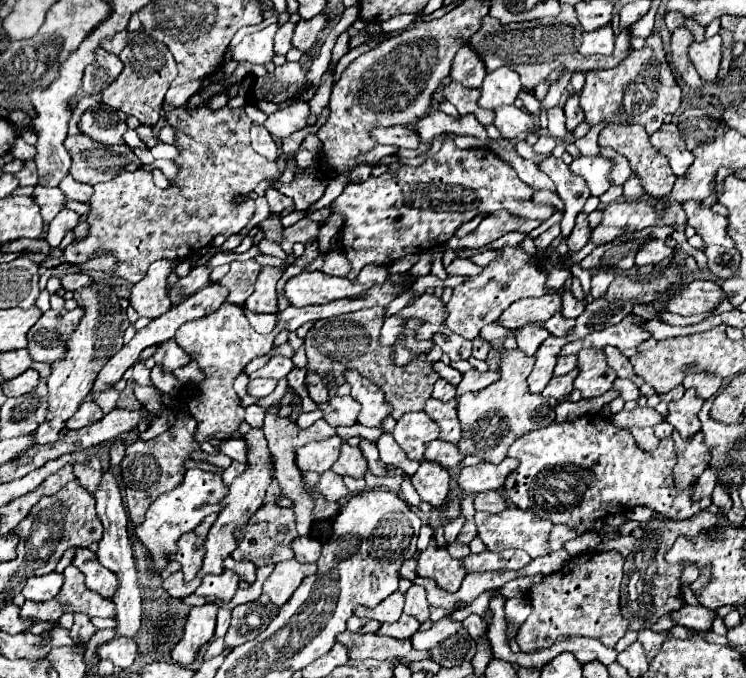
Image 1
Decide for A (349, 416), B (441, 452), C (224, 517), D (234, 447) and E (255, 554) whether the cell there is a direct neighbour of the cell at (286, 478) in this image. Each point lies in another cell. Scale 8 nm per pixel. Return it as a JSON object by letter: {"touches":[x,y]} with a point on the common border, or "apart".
{"A":{"touches":[328,422]},"B":"apart","C":{"touches":[269,450]},"D":"apart","E":{"touches":[295,522]}}

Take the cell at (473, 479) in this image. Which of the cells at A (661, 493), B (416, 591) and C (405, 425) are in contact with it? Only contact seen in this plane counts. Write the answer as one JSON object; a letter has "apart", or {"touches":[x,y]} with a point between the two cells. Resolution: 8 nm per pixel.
{"A":{"touches":[511,471]},"B":"apart","C":"apart"}

